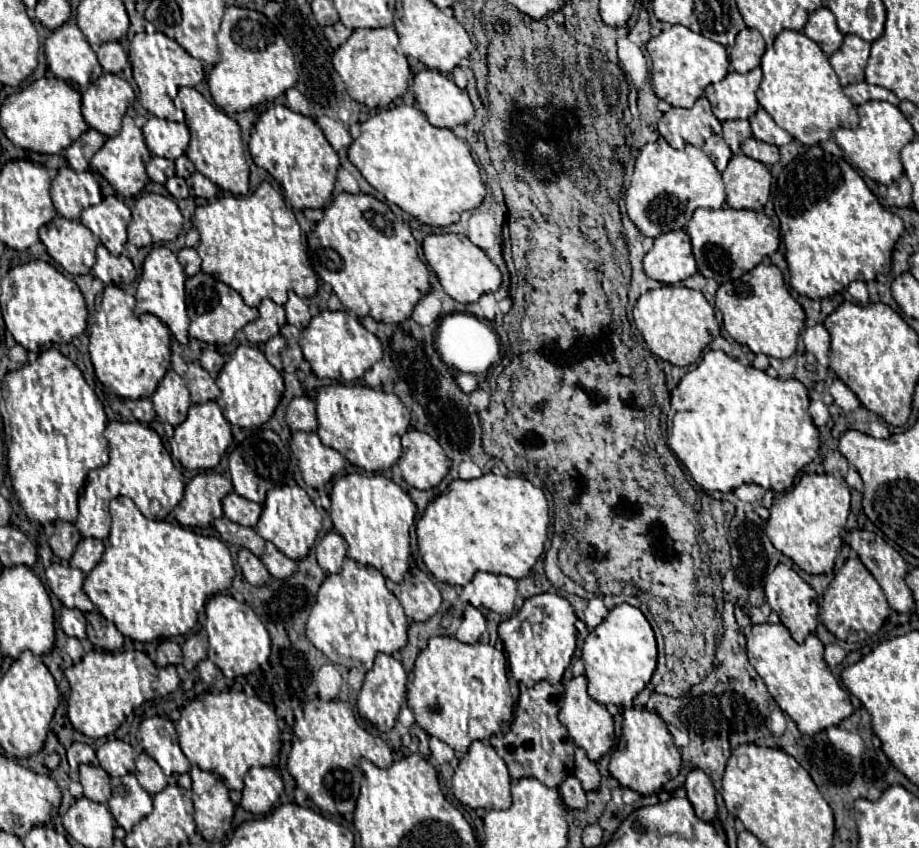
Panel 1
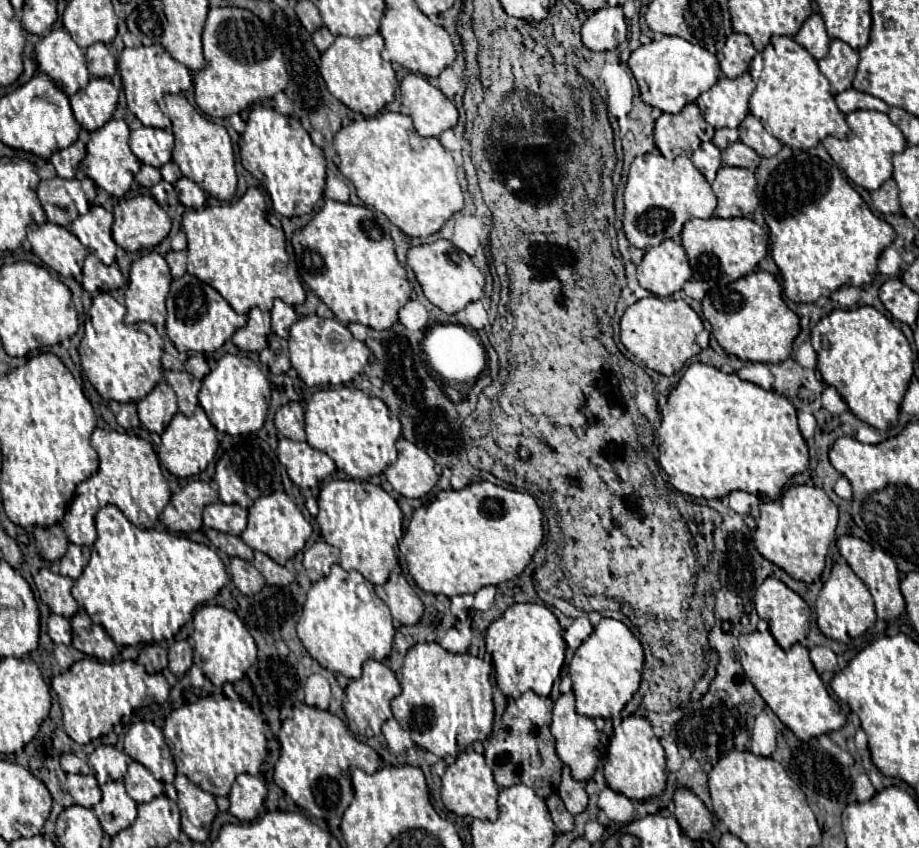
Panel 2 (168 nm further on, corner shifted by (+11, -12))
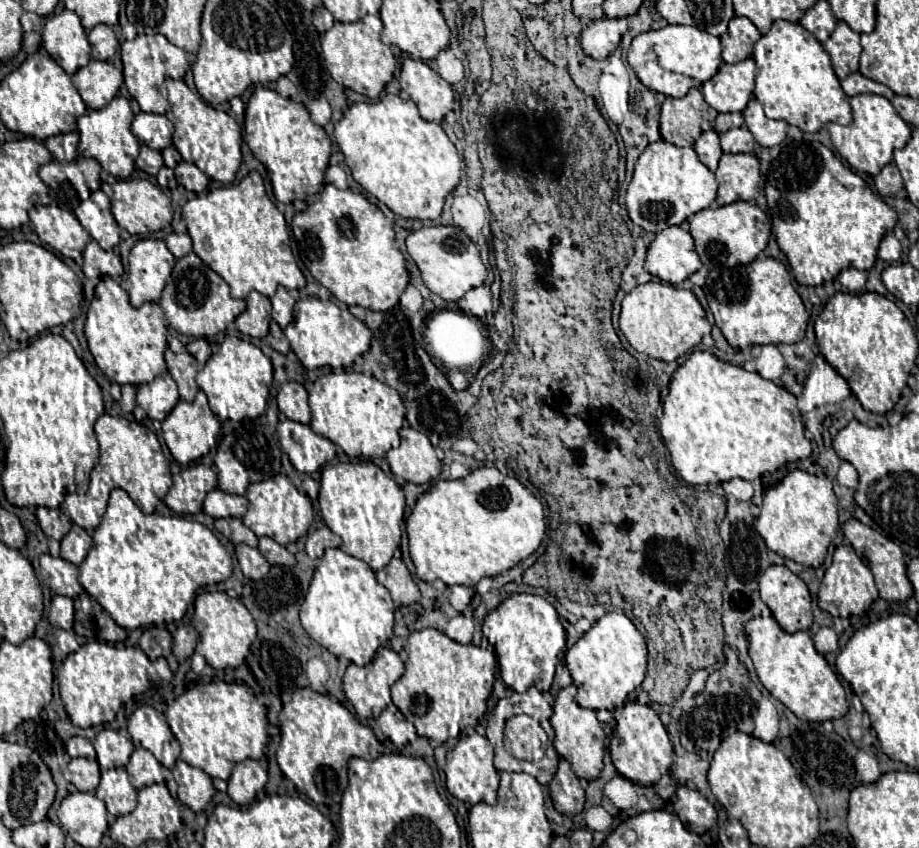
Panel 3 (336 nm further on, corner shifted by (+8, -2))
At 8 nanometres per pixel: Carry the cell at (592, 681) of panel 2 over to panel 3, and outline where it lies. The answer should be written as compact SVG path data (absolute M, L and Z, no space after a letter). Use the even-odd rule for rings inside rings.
M621 612L599 618L565 654L565 666L577 686L577 704L591 710L615 710L623 706L629 692L641 686L647 672L647 646L643 634Z

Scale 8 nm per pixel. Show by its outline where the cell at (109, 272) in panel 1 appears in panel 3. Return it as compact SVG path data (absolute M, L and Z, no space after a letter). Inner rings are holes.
M91 240L83 250L83 274L87 278L101 278L101 276L121 276L123 264L115 252L103 250L95 240Z

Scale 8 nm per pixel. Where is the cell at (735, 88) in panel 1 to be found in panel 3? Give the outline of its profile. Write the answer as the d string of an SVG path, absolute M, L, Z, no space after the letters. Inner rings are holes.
M753 58L737 64L723 64L719 72L703 84L703 96L717 112L741 112L751 100L757 66Z

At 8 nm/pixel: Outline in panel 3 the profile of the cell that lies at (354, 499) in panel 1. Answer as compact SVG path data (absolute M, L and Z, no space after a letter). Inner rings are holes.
M339 462L323 468L319 510L327 526L341 536L341 550L367 562L373 570L389 564L401 542L401 520L405 510L405 494L393 478L385 476L373 462Z

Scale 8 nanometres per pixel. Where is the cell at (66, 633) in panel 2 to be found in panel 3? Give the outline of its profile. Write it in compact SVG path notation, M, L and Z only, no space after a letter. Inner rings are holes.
M53 596L51 610L49 610L49 622L55 628L71 630L73 628L73 600L67 596Z

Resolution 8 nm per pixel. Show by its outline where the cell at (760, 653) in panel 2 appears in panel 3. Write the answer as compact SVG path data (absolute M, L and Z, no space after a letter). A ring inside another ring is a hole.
M757 616L745 624L749 634L749 654L753 658L757 676L761 684L769 690L773 698L785 704L799 720L823 722L835 720L847 714L849 704L845 688L841 686L837 674L831 670L827 660L815 650L813 640L807 632L787 634L777 624L775 618Z

